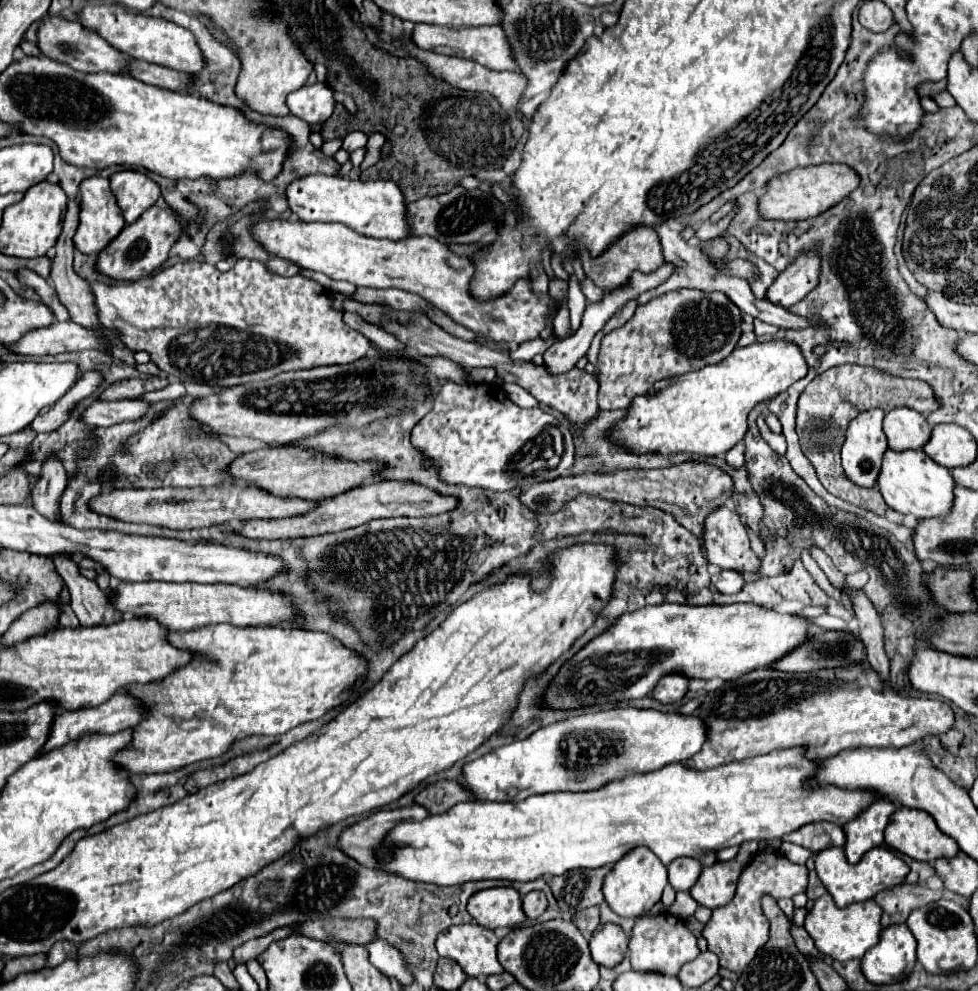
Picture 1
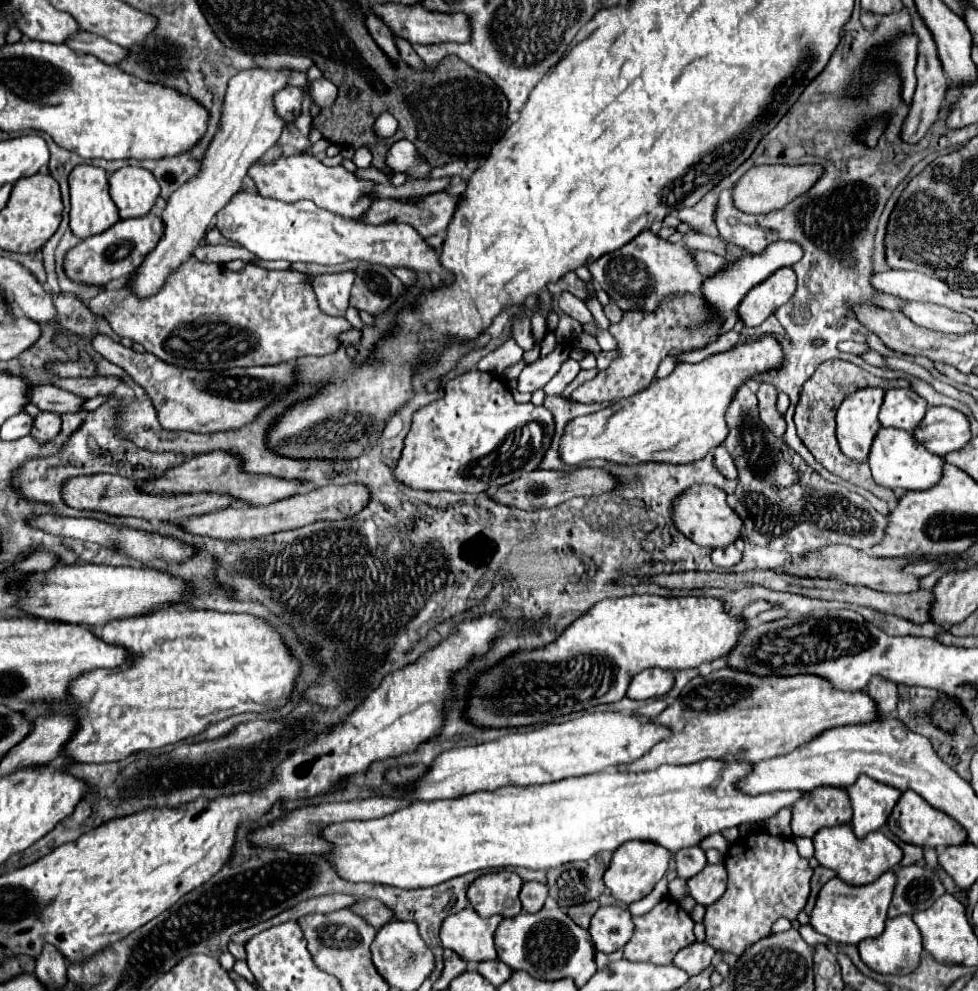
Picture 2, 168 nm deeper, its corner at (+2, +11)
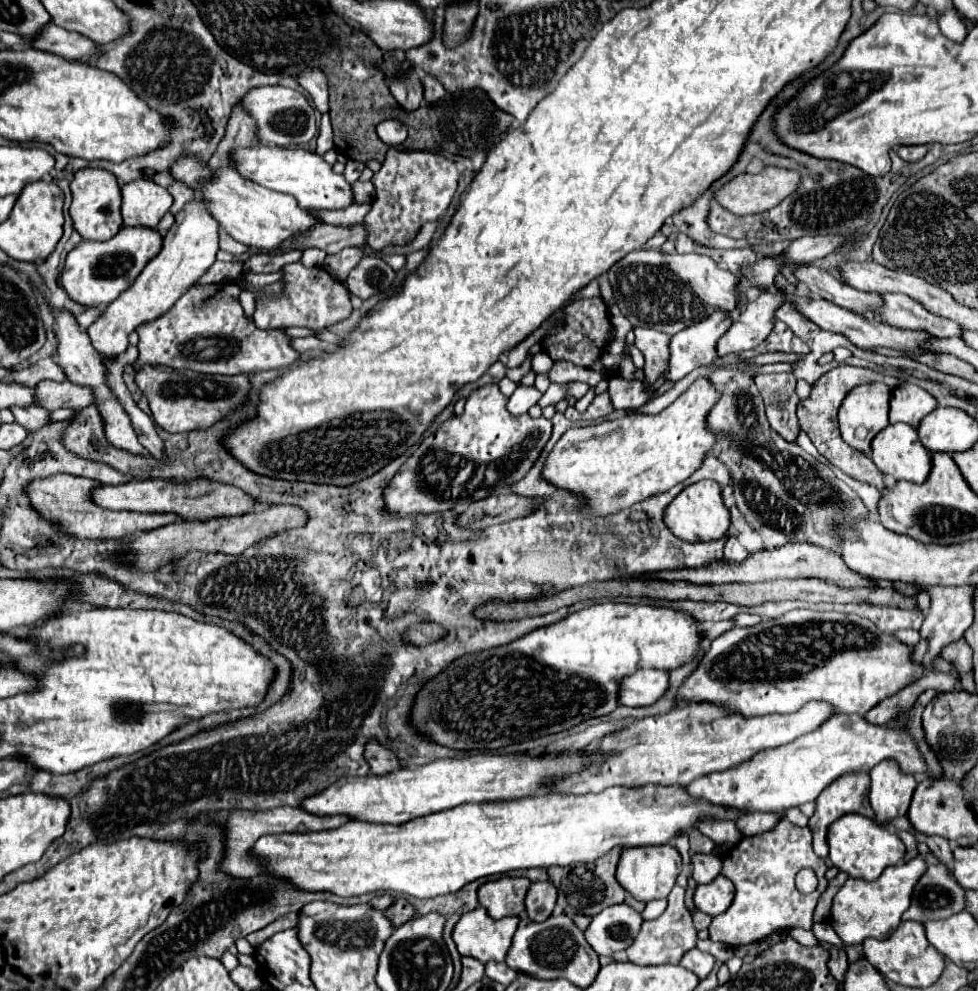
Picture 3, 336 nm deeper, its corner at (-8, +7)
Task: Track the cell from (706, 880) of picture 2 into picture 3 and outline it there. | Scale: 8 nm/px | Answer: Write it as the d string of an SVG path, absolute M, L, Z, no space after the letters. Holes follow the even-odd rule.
M718 875L708 885L698 885L694 893L696 909L710 917L724 913L730 907L732 899L734 899L734 885L724 875Z

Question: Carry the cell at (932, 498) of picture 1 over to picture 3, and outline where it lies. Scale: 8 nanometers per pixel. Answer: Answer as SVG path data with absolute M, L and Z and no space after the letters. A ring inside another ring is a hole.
M894 423L882 429L872 441L870 457L884 475L890 475L894 479L914 481L914 483L922 483L932 469L932 453L926 451L926 447L918 441L916 429L906 423Z

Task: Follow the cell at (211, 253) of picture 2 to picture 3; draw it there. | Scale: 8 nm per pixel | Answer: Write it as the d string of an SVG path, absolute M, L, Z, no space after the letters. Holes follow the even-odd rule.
M216 261L194 285L208 285L208 283L222 283L222 281L232 281L242 275L242 263L232 261L232 263L220 263Z

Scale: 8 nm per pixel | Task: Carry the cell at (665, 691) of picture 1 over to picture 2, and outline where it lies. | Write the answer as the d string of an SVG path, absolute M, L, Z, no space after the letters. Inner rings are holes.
M646 669L632 679L626 697L630 699L650 699L662 697L674 687L674 673L664 669Z

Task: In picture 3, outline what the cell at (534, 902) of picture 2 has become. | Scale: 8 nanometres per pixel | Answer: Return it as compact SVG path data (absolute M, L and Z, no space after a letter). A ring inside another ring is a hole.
M550 881L532 883L526 895L526 915L532 921L546 921L556 905L556 889Z

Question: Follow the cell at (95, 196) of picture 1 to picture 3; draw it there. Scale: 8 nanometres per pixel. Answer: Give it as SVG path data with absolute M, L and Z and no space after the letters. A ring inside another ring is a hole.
M80 169L78 173L74 173L70 189L72 189L70 217L74 221L74 229L82 235L82 239L86 241L112 239L122 227L122 215L120 215L122 195L116 177L104 169Z

